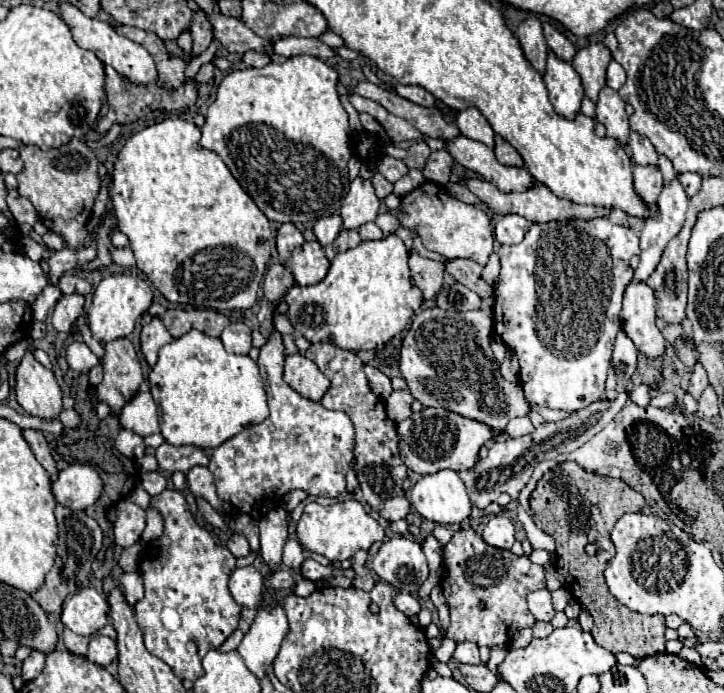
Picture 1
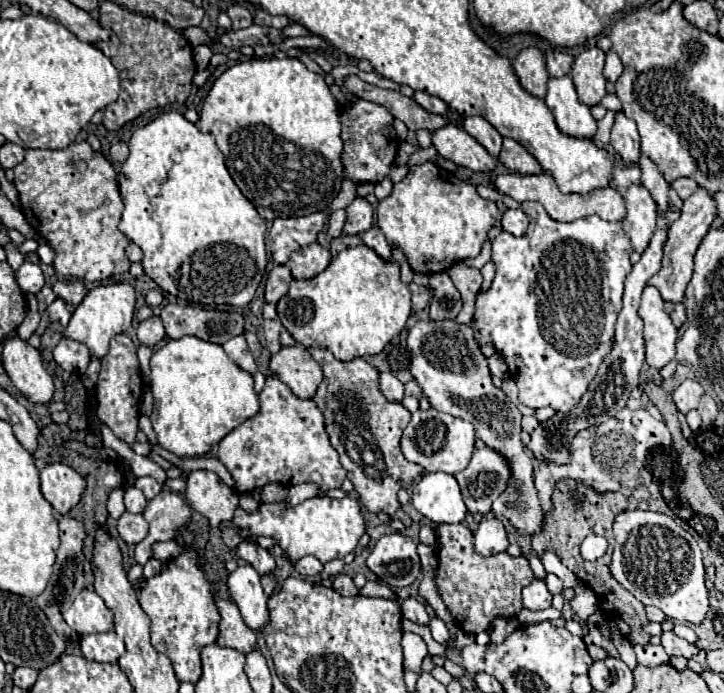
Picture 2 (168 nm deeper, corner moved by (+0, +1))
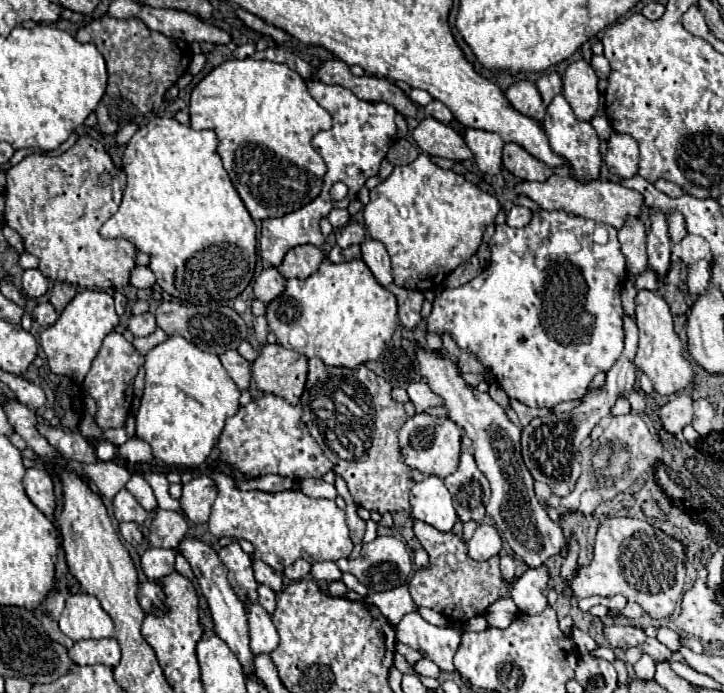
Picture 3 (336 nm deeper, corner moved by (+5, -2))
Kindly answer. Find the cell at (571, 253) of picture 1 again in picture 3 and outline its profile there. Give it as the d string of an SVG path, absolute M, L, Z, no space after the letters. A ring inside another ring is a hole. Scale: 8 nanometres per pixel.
M536 211L532 215L532 221L526 227L520 229L512 229L506 223L498 225L488 247L492 253L490 265L478 275L474 277L470 283L458 287L458 289L444 289L436 299L434 299L434 309L428 317L428 331L436 331L436 333L444 333L448 331L454 341L458 343L460 349L468 349L470 353L474 353L484 367L496 377L498 385L508 393L508 397L518 399L520 403L528 405L528 407L546 407L550 409L552 405L560 403L560 401L576 401L582 397L582 393L586 393L590 381L594 379L596 373L610 369L610 365L614 365L614 361L620 357L622 347L624 347L624 333L622 333L622 287L626 281L626 257L620 251L618 239L616 239L616 229L612 225L598 225L590 219L582 219L576 215L568 215L564 211ZM596 227L604 227L608 231L608 241L606 243L596 243L592 239L594 229Z

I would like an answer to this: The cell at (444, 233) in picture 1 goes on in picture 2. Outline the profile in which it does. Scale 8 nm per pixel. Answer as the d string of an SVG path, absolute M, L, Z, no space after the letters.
M425 162L419 166L409 166L407 176L393 184L393 192L383 198L377 206L377 226L383 230L387 242L391 246L397 246L413 272L419 274L439 274L447 272L451 264L465 260L465 258L475 258L481 252L483 242L487 240L487 232L494 226L495 220L499 220L501 212L493 200L485 200L477 194L477 186L459 180L453 172L439 168L433 162Z

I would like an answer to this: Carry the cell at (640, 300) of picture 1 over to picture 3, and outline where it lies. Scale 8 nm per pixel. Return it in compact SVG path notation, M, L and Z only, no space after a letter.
M638 291L636 295L636 323L640 329L640 343L636 353L636 367L642 369L652 381L654 389L660 395L670 395L676 391L682 391L692 381L692 365L682 355L682 341L674 333L672 327L672 315L666 301L654 293L654 291Z

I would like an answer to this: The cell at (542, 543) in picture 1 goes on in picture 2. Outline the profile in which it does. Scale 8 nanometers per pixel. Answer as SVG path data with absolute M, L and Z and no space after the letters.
M491 448L475 450L469 466L463 472L455 474L467 510L471 514L477 514L477 508L481 512L487 512L495 496L505 490L509 474L511 470L499 452Z

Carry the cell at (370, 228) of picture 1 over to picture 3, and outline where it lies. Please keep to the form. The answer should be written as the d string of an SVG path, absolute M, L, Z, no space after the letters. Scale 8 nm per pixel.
M366 239L360 247L362 247L362 259L370 267L370 271L374 273L376 281L380 285L388 287L394 279L392 279L390 257L386 253L386 247L380 241L376 241L376 239Z

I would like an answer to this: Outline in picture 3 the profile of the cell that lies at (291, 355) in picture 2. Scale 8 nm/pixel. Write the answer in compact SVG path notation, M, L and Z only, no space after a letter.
M278 343L264 345L258 359L252 363L252 373L258 389L298 405L306 387L308 357Z

